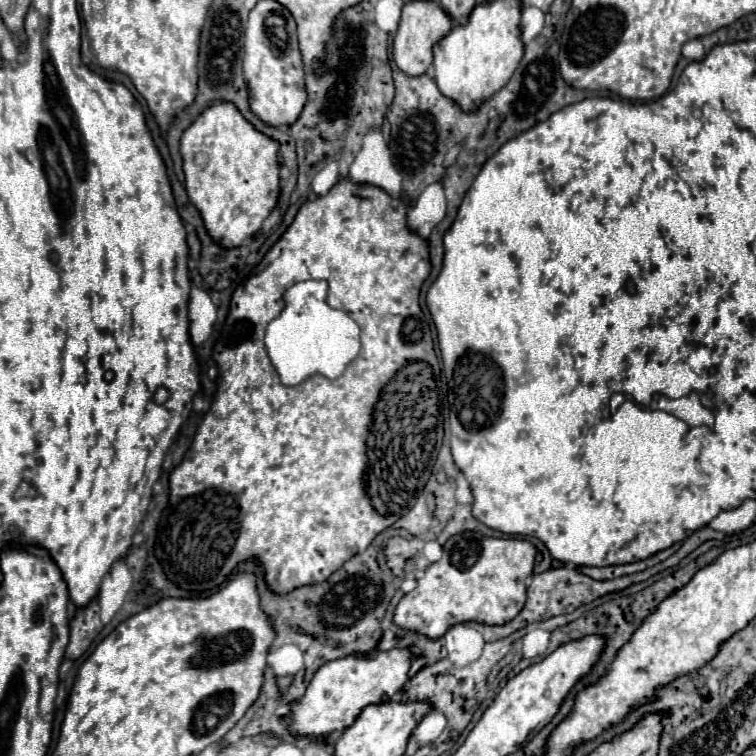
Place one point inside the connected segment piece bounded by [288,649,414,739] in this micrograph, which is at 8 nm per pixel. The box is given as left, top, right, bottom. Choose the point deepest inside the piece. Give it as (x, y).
(340, 689)

